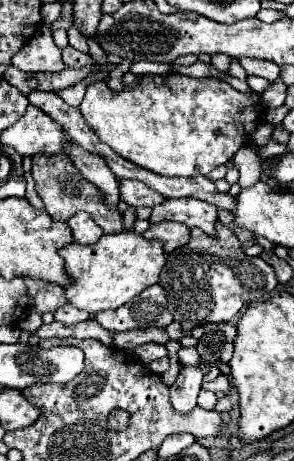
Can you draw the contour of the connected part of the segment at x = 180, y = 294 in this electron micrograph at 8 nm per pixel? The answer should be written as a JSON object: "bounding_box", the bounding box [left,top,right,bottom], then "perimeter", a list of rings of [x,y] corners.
{"bounding_box":[160,220,278,332],"perimeter":[[[220,220],[216,222],[216,238],[200,228],[192,228],[190,232],[190,242],[170,252],[160,272],[160,286],[166,290],[168,298],[166,308],[182,330],[190,332],[202,324],[230,322],[246,304],[262,300],[278,286],[274,268],[260,256],[246,256],[236,234]]]}

